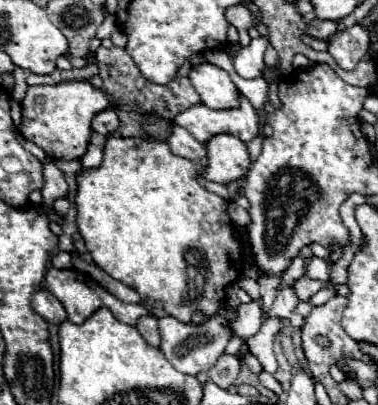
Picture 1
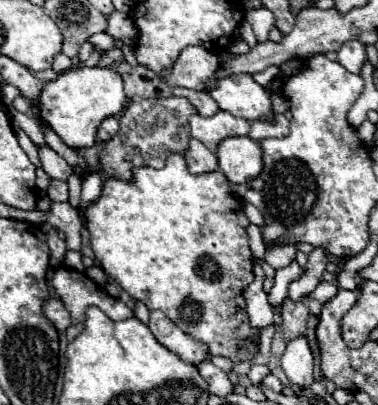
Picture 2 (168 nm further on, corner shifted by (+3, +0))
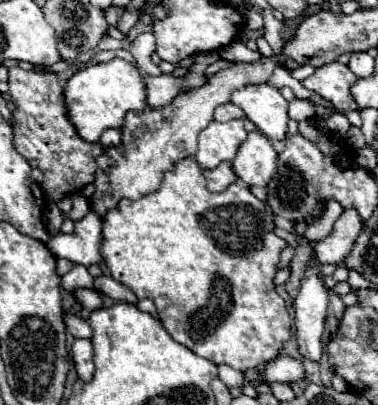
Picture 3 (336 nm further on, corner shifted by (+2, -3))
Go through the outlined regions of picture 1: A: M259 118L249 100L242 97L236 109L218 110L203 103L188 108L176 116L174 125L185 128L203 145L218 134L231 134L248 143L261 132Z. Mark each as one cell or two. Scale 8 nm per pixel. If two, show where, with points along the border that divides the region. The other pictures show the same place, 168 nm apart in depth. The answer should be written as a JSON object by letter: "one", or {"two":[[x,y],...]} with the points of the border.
{"A":"one"}

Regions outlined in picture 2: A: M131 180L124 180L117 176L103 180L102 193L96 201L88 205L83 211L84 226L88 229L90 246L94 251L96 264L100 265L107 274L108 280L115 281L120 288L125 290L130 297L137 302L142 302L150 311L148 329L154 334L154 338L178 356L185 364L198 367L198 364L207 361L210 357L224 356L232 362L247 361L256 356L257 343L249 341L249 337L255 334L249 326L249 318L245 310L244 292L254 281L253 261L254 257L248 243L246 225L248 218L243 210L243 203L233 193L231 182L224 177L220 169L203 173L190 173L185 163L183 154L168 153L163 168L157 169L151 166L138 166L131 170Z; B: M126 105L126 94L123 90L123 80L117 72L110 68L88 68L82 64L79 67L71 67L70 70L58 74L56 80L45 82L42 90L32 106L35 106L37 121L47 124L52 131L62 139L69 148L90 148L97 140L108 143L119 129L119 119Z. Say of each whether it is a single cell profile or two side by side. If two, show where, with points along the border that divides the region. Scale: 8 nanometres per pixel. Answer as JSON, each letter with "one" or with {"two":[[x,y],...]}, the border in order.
{"A":{"two":[[150,311],[159,309],[183,331],[203,341],[208,346],[211,356]]},"B":{"two":[[117,117],[110,115],[97,126],[96,137],[98,139]]}}

